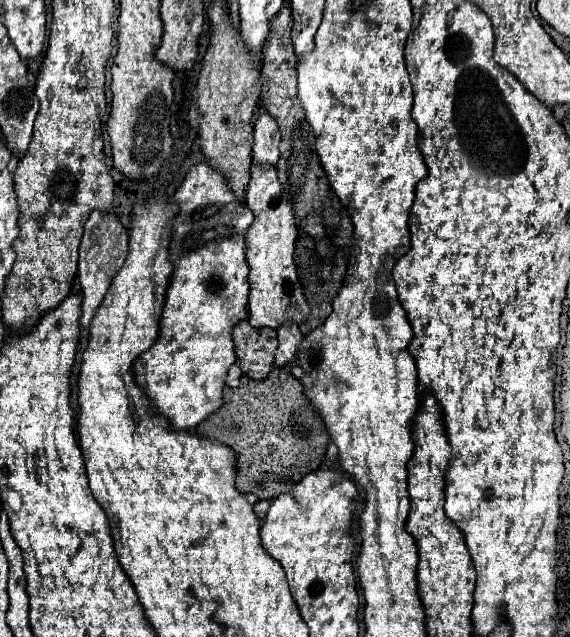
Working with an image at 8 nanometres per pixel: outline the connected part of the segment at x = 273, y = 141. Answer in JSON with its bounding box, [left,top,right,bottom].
[253,112,279,164]

